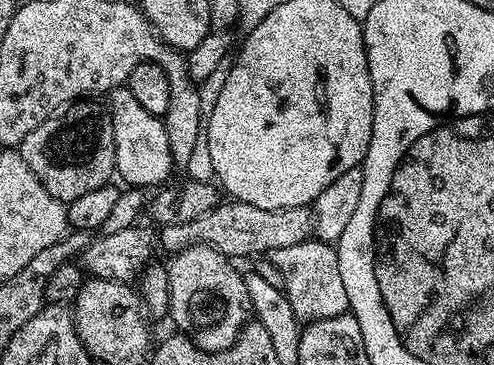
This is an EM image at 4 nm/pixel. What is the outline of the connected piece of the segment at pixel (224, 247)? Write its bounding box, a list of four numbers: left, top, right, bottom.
[160,202,313,261]

